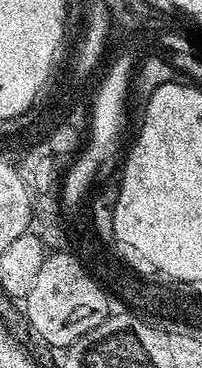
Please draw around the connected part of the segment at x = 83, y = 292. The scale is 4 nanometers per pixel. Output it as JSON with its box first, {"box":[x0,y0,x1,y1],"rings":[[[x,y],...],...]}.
{"box":[25,255,107,350],"rings":[[[44,255],[41,271],[33,281],[33,290],[29,290],[25,298],[27,320],[32,330],[58,350],[66,350],[70,344],[77,342],[77,338],[101,326],[103,312],[107,312],[98,279],[94,275],[91,277],[87,271],[88,265],[75,263],[67,256]]]}

